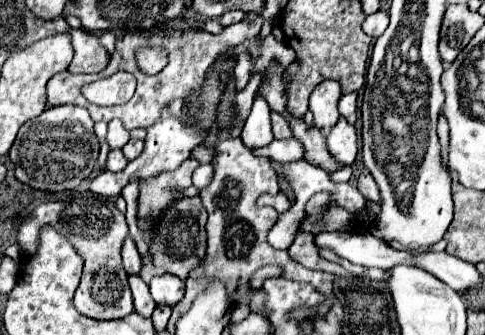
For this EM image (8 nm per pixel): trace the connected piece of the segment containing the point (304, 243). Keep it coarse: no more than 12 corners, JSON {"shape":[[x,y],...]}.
{"shape":[[297,233],[289,255],[307,269],[360,278],[319,255],[311,233]]}

